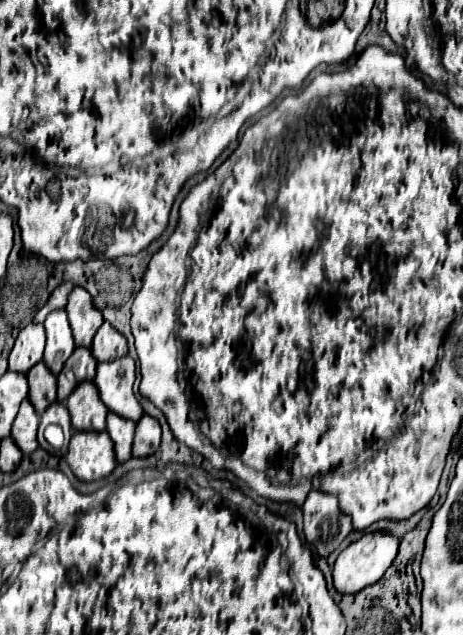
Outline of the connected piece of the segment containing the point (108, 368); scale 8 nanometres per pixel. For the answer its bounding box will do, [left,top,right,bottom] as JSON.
[94,357,144,423]

